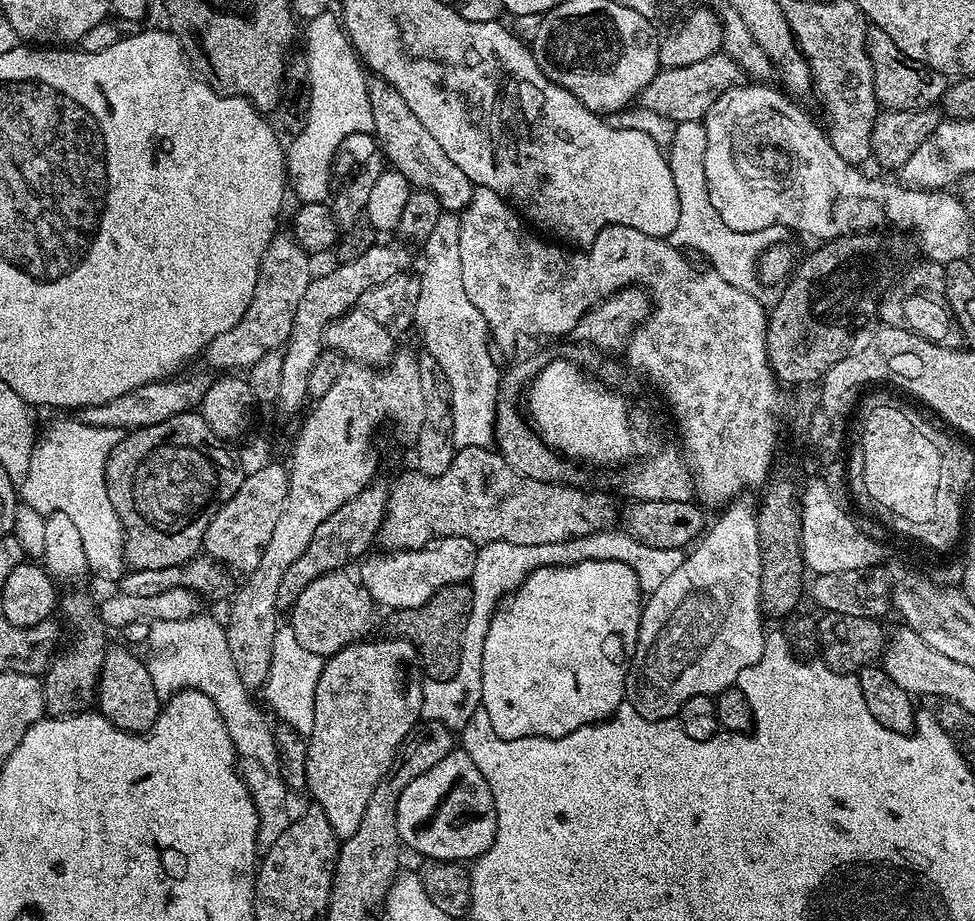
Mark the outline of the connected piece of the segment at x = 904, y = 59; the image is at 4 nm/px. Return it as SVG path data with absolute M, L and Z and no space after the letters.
M869 27L866 34L866 54L872 68L872 81L876 103L881 109L890 111L921 112L923 108L939 105L944 99L946 78L938 70L928 68L922 62L902 54L898 46L880 28Z

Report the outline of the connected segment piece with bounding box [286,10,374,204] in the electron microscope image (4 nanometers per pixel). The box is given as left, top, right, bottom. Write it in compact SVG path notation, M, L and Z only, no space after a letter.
M329 10L322 14L314 14L302 28L302 44L308 47L306 51L306 63L308 65L308 85L310 86L310 110L306 114L306 126L302 126L300 132L291 137L292 145L286 148L286 180L290 185L290 192L297 196L300 204L322 204L329 199L333 191L332 184L332 159L340 148L340 143L347 136L358 132L372 132L374 118L370 110L370 98L368 97L368 81L366 69L344 30L344 24L340 21L335 11Z

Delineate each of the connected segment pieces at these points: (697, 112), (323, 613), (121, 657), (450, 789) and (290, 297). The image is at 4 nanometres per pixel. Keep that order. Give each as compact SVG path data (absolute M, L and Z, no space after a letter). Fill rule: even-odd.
M717 54L702 58L702 62L694 62L690 66L666 68L656 73L656 77L640 91L639 107L654 110L677 122L682 120L703 121L710 106L718 99L725 88L733 87L741 79L742 73L726 54Z
M347 571L327 572L302 594L298 594L296 601L290 606L292 619L290 625L294 630L294 637L310 652L323 658L333 656L347 644L357 643L365 635L368 623L372 620L374 601L355 579L347 576Z
M112 648L103 653L100 661L100 674L96 682L96 699L100 715L123 732L148 732L158 718L162 707L162 698L150 682L150 670L143 659L135 656L133 649ZM100 704L100 705L99 705Z
M454 750L430 766L418 778L402 790L398 798L398 810L396 811L398 822L398 834L401 845L418 855L424 856L425 861L430 860L454 860L457 862L471 862L488 850L494 842L496 833L496 812L494 810L494 798L490 794L490 786L486 786L486 778L470 762L470 758L462 750Z
M277 234L272 237L270 246L266 246L266 254L260 259L258 282L254 286L254 298L250 298L250 306L246 306L246 314L238 318L238 326L230 326L226 334L218 334L208 343L202 353L202 360L209 364L209 369L246 370L262 354L270 354L275 348L283 349L290 338L290 326L294 326L294 314L298 311L298 302L302 302L302 294L306 294L306 286L314 278L309 253L297 244L291 234Z

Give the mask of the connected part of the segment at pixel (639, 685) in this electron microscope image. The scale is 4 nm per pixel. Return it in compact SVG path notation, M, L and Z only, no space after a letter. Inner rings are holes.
M739 493L721 511L723 513L713 526L711 523L704 535L695 541L694 547L685 555L682 566L678 566L678 570L674 570L674 574L670 574L670 578L658 586L658 590L647 593L640 609L636 649L628 661L624 683L627 703L639 716L648 720L675 717L686 698L715 698L722 690L735 685L742 670L762 658L766 617L760 611L762 554L758 542L757 506L758 500L753 493Z

